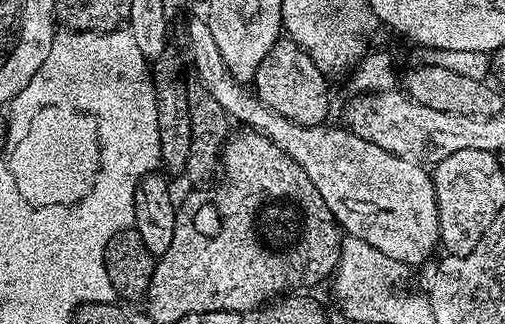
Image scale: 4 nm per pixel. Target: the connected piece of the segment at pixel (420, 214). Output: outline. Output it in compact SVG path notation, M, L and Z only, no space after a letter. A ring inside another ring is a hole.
M204 17L191 19L189 24L187 22L187 30L188 26L189 54L193 57L192 73L201 81L203 88L207 88L211 96L215 96L215 104L219 104L219 108L223 108L234 123L241 122L237 124L257 130L275 144L279 144L279 148L283 148L283 152L287 152L287 156L291 156L291 160L295 160L295 164L299 164L307 172L314 188L319 192L319 196L323 196L327 208L333 214L333 221L348 237L363 240L371 244L371 248L379 248L379 252L391 256L391 260L399 260L407 268L413 268L432 256L433 249L438 249L441 241L441 229L433 179L422 163L403 160L379 148L379 144L371 144L371 140L363 140L340 125L300 126L279 116L279 112L267 108L267 104L263 104L246 83L231 76L215 44L215 35L211 33L209 23Z

